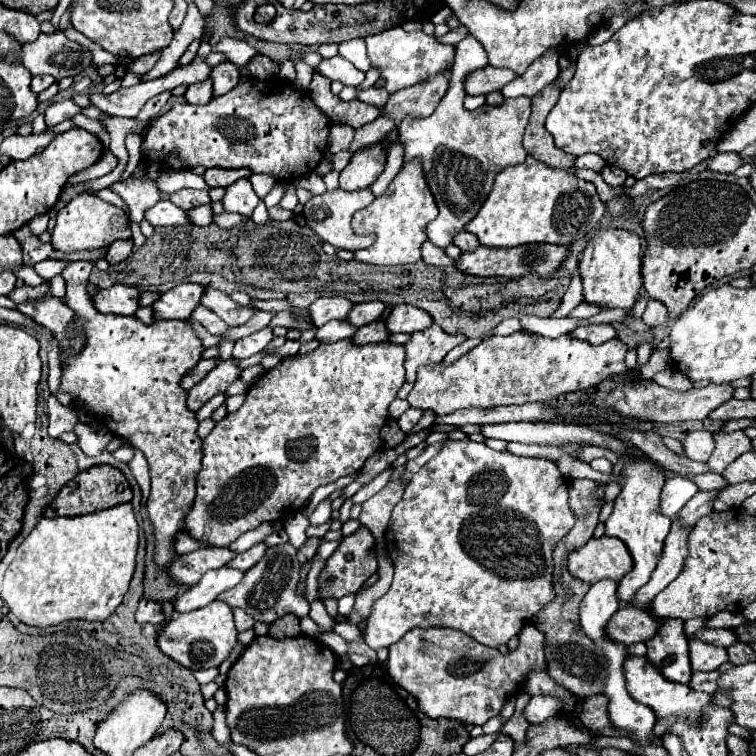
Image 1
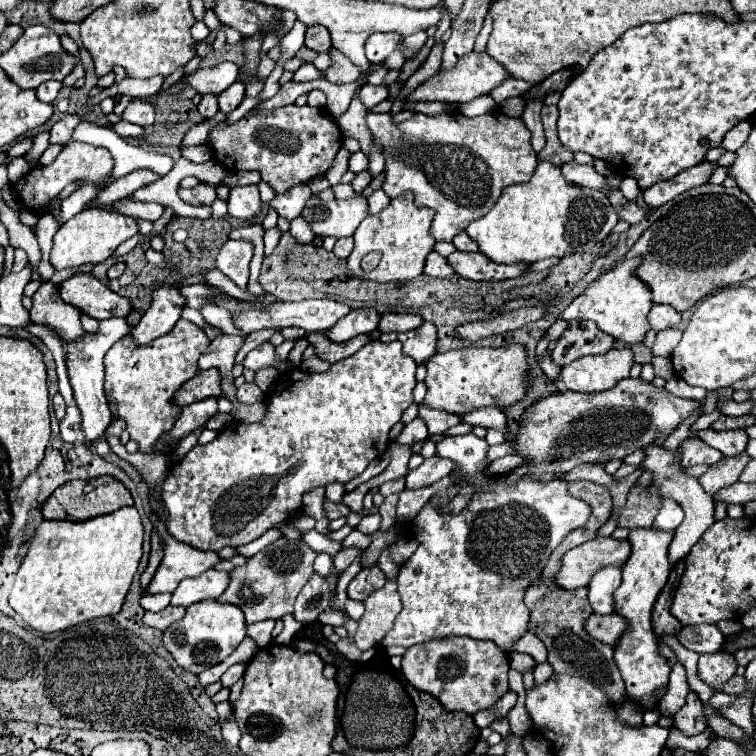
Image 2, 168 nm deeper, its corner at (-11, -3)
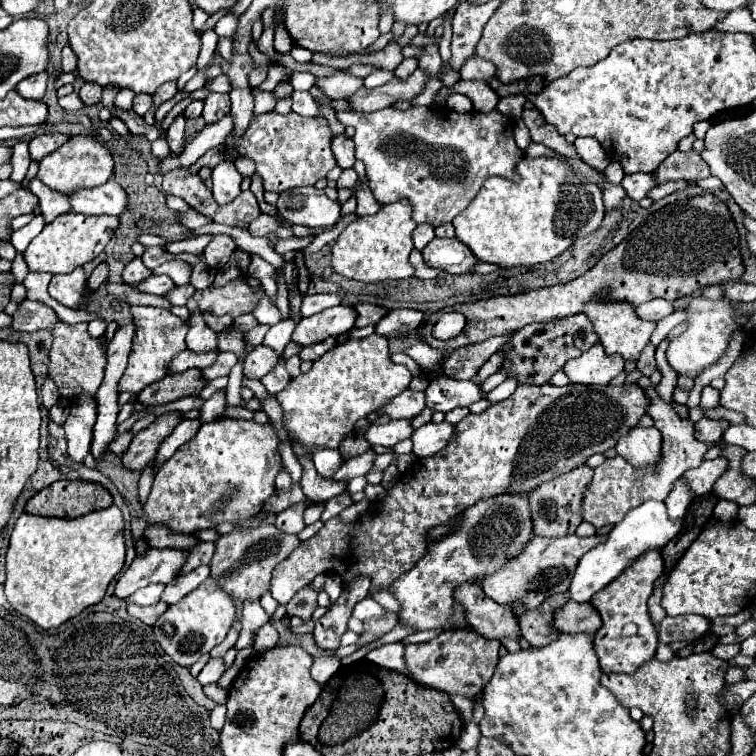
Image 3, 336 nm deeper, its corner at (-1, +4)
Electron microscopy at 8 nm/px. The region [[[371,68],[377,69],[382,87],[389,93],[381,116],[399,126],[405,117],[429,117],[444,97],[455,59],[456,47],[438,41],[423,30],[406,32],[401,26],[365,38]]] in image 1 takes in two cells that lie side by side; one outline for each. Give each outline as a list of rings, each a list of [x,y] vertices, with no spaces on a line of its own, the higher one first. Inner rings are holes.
[[[401,26],[368,36],[365,44],[371,68],[377,69],[382,87],[389,94],[411,88],[429,77],[451,72],[456,53],[454,45],[438,41],[435,35],[427,35],[423,30],[407,33]]]
[[[451,72],[443,73],[389,94],[381,116],[392,119],[396,127],[405,117],[429,117],[444,97],[450,78]]]

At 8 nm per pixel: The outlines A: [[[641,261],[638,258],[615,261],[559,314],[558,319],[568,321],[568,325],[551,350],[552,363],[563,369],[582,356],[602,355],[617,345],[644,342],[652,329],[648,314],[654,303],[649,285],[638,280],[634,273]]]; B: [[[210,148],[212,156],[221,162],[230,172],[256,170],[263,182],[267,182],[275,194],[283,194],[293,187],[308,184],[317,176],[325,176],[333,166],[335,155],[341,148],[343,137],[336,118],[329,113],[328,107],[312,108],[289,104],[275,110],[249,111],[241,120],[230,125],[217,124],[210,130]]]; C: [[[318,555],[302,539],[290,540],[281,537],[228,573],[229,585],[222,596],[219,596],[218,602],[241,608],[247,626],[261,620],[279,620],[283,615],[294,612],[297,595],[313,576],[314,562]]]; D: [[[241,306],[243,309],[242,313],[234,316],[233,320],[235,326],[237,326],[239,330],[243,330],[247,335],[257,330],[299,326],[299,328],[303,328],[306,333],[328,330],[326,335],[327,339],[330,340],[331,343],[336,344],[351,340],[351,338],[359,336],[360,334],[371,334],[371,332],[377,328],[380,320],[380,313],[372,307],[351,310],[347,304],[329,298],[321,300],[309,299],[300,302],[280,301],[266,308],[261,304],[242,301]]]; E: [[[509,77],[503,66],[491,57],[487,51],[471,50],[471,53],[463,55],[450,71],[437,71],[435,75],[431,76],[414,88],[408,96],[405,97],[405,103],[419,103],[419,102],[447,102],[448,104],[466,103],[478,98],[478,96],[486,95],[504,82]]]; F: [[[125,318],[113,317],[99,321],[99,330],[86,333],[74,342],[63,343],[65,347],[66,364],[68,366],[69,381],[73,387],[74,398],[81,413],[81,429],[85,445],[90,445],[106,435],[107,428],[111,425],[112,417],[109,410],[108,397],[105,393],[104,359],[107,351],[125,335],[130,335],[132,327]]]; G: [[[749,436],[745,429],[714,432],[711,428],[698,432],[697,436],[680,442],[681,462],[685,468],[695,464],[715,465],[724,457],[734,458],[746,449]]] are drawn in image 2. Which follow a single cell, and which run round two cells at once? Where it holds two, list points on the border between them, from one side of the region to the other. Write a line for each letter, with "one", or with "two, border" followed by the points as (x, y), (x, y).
A: two, border (568, 321), (571, 318), (590, 319), (604, 333), (610, 335), (617, 344)
B: one
C: one
D: two, border (351, 310), (339, 319), (327, 329)
E: one
F: one
G: two, border (697, 437), (700, 437), (724, 456)

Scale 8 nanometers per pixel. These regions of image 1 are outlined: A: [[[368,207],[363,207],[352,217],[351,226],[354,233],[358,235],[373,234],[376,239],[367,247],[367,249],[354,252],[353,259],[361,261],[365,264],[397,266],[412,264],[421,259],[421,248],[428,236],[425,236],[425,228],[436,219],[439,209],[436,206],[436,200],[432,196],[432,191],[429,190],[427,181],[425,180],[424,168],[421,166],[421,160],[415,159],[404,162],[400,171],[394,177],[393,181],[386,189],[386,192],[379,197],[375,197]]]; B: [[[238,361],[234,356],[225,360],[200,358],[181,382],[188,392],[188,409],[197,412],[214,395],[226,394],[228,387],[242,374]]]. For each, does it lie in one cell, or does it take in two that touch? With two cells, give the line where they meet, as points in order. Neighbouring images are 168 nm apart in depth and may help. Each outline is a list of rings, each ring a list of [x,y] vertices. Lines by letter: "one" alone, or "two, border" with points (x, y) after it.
A: one
B: two, border (220, 359), (198, 382), (187, 390)

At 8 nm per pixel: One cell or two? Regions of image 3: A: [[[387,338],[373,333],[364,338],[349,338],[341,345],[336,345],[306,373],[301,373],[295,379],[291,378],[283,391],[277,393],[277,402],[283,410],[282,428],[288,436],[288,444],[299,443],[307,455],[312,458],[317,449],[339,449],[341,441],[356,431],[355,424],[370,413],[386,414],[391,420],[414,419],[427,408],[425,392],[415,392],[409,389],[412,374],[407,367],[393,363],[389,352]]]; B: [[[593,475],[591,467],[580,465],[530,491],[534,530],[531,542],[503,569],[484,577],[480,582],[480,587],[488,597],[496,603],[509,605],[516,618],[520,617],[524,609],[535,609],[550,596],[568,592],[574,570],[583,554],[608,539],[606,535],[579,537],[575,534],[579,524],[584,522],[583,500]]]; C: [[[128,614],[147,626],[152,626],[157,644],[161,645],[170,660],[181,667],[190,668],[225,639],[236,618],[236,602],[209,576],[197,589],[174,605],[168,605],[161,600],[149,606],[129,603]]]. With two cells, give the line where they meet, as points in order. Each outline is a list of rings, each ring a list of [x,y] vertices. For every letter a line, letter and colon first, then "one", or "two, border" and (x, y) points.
A: two, border (408, 388), (395, 396), (380, 413)
B: two, border (574, 534), (557, 537), (534, 536)
C: two, border (168, 605), (159, 616), (151, 625)

